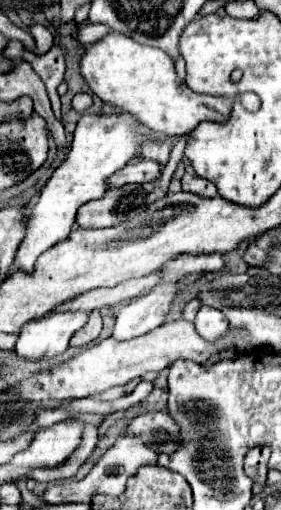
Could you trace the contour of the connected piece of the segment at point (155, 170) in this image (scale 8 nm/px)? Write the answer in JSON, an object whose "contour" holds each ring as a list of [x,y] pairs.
{"contour":[[[148,158],[132,160],[132,164],[126,164],[116,176],[112,176],[112,186],[124,186],[124,184],[144,184],[158,180],[162,174],[162,166]]]}

